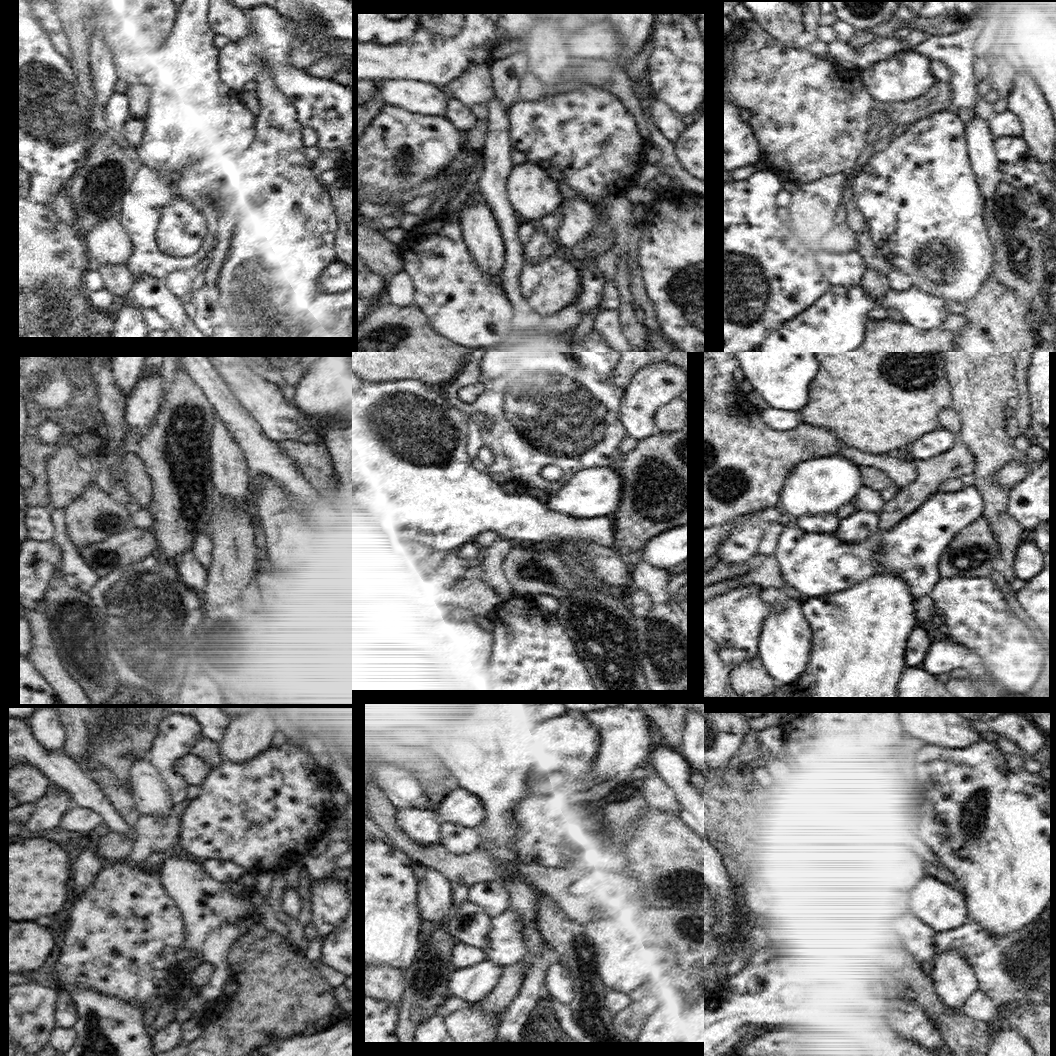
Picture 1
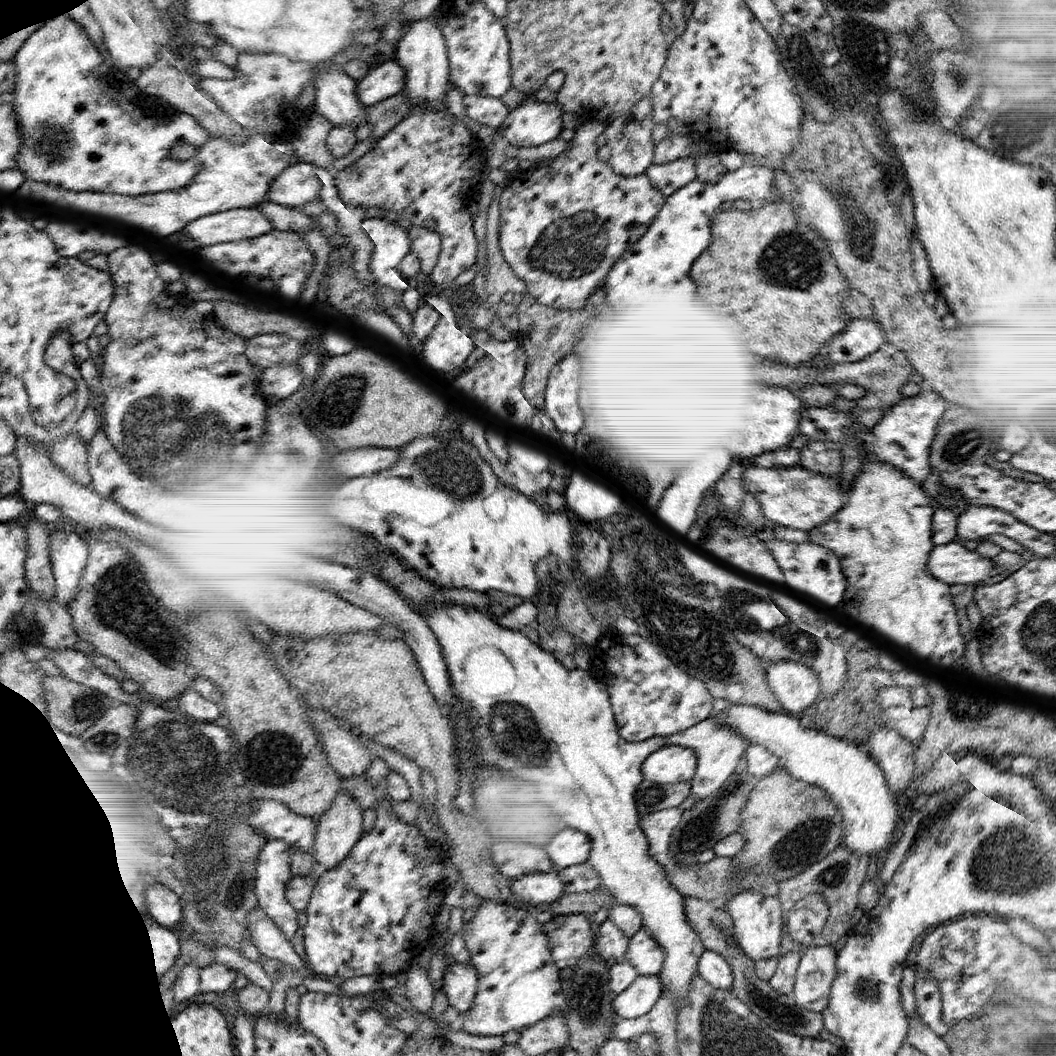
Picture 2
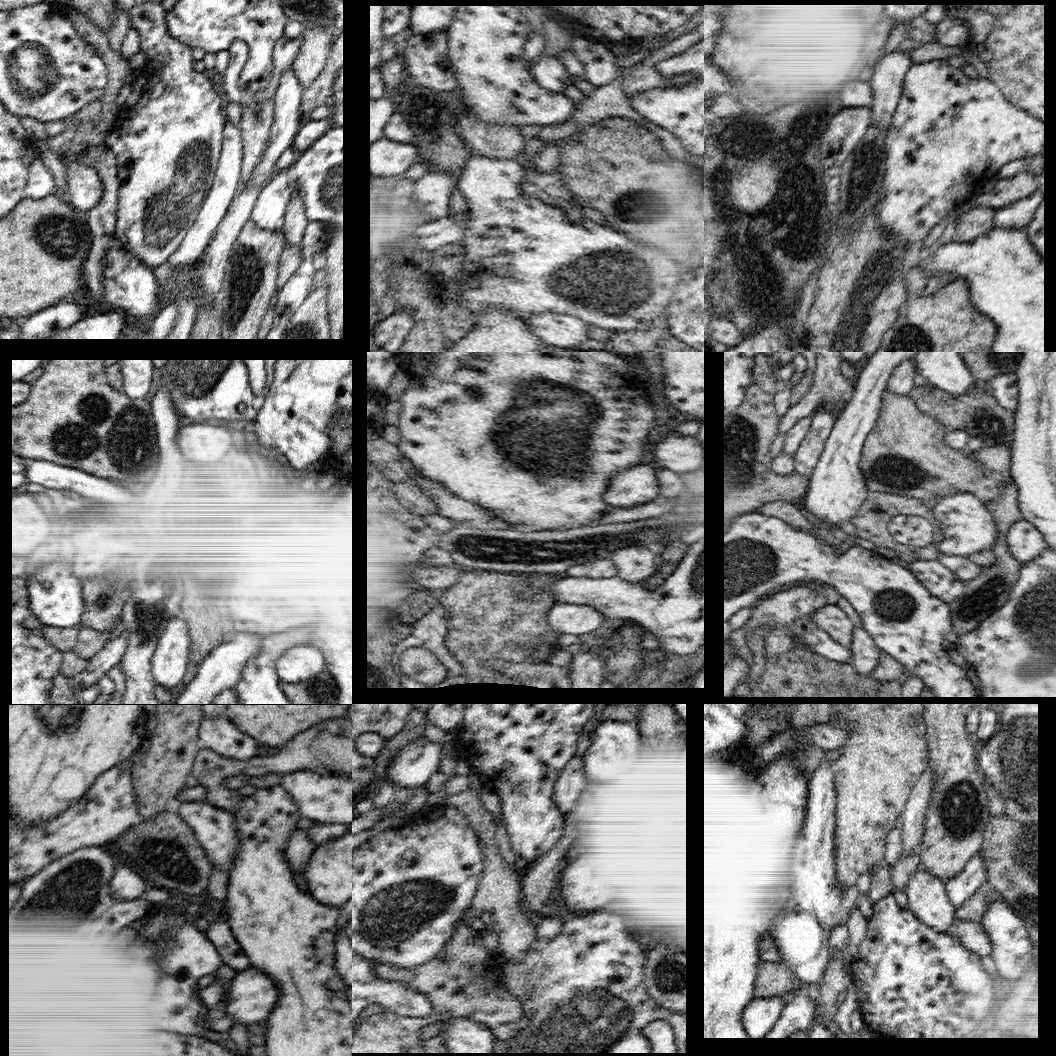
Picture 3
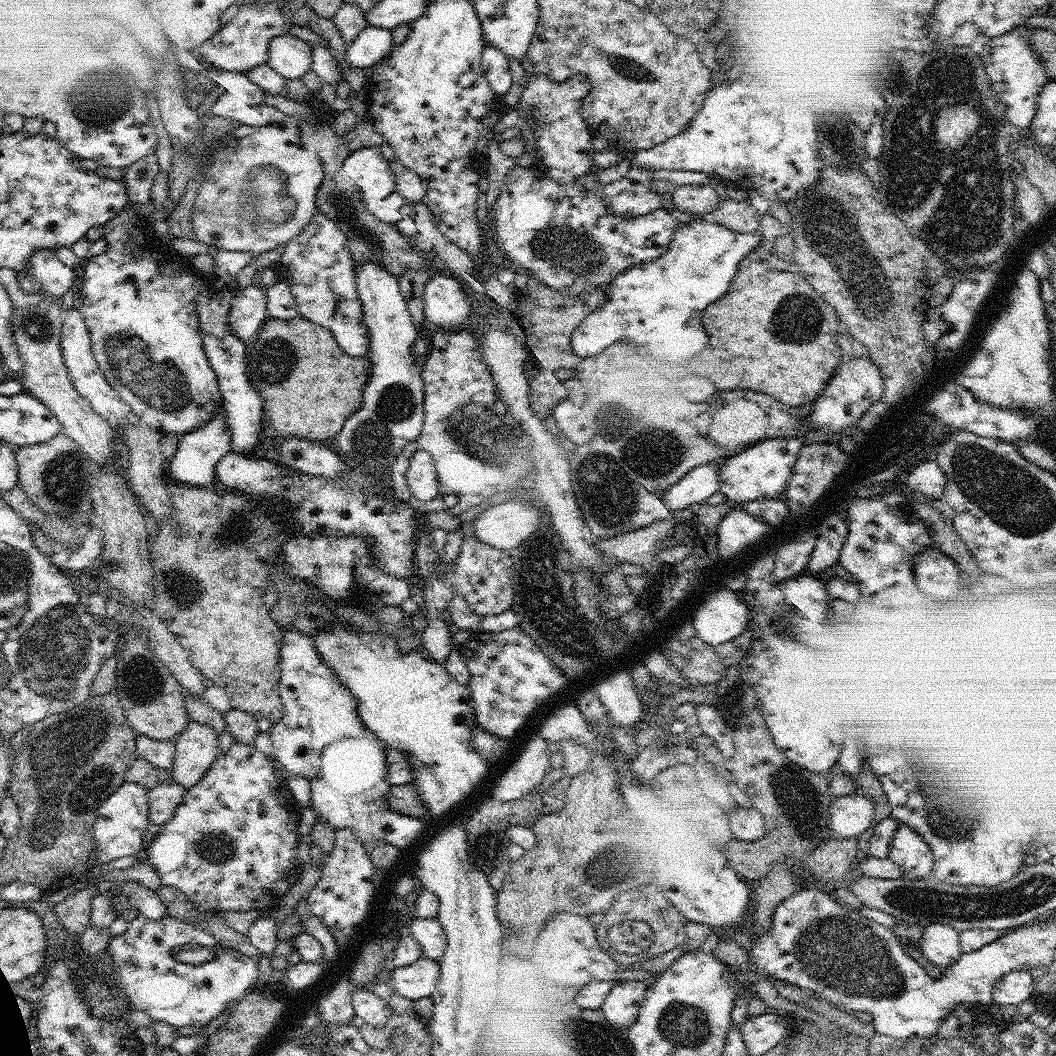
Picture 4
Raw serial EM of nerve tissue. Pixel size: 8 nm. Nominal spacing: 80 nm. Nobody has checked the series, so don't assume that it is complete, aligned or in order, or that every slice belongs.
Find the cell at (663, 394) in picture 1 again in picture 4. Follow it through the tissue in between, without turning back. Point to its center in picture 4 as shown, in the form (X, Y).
(572, 418)

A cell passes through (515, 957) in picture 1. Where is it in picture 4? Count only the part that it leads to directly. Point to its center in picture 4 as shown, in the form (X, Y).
(428, 932)

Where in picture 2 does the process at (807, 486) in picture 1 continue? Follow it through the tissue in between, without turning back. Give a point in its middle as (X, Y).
(758, 419)

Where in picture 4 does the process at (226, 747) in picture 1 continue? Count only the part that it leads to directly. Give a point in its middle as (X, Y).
(197, 747)

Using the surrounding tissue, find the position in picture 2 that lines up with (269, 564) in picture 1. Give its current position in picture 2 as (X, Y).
(292, 657)

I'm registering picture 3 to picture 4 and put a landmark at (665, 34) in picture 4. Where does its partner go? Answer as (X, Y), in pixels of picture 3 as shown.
(1019, 16)

